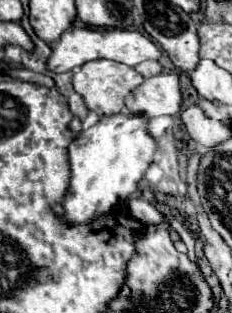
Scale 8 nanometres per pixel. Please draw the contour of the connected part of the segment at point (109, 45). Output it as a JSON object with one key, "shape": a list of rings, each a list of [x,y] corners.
{"shape":[[[67,28],[61,38],[51,46],[51,56],[47,60],[49,72],[69,72],[73,68],[83,66],[89,60],[107,58],[127,66],[135,66],[143,60],[157,60],[161,56],[159,48],[137,30],[93,30],[93,28]]]}

